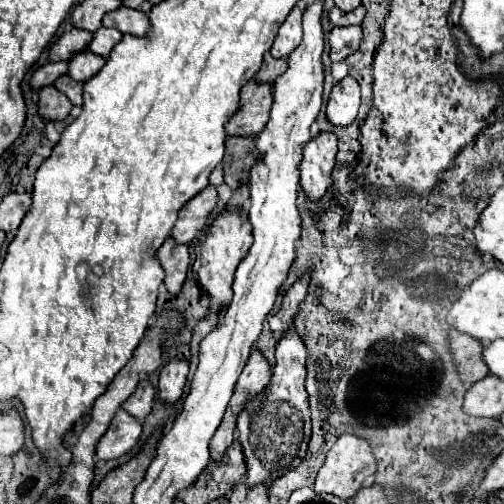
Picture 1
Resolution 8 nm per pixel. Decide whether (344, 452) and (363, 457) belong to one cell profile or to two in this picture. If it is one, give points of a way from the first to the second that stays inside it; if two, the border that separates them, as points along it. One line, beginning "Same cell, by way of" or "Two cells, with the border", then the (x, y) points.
Same cell, by way of (354, 456)

